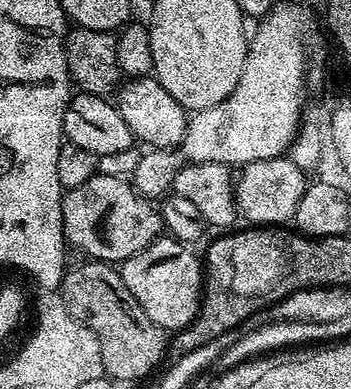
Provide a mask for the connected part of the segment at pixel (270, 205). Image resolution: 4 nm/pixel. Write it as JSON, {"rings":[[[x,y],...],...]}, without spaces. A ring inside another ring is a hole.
{"rings":[[[288,155],[275,159],[256,160],[255,163],[242,166],[234,182],[234,197],[240,216],[253,225],[261,227],[281,227],[292,222],[295,207],[303,199],[307,184],[306,170],[295,167]]]}

